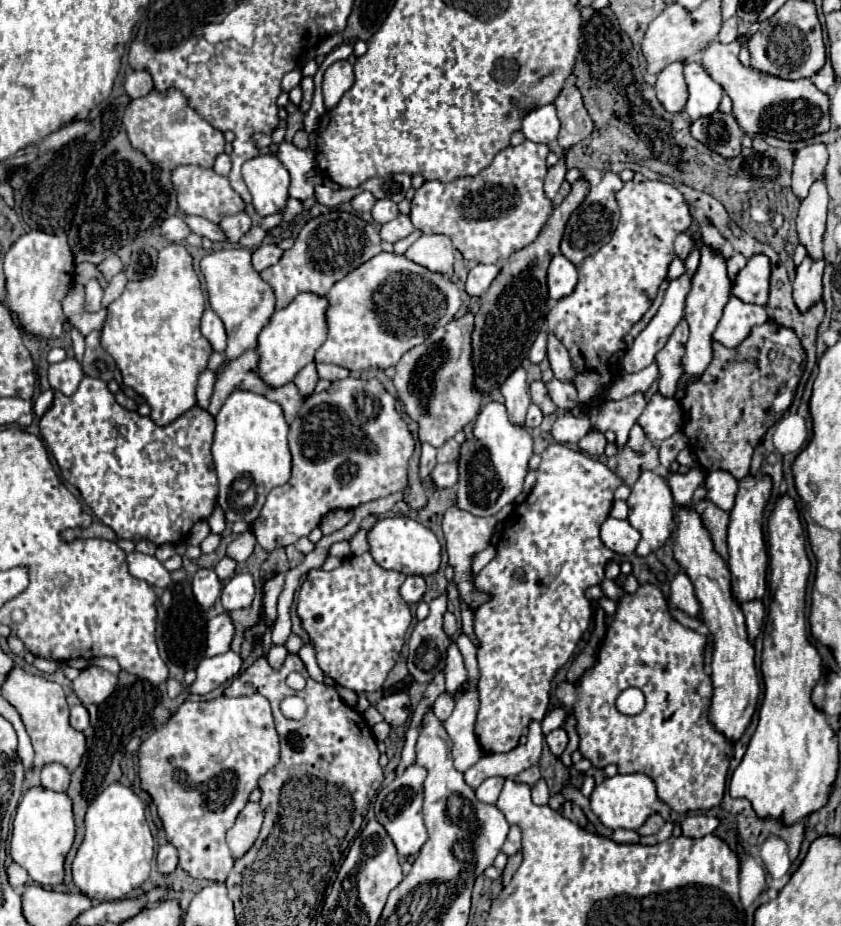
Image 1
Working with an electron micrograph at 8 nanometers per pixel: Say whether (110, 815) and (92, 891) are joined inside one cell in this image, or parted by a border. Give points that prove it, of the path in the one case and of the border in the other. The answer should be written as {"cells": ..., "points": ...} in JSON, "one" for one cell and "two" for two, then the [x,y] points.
{"cells":"one","points":[[101,853]]}

